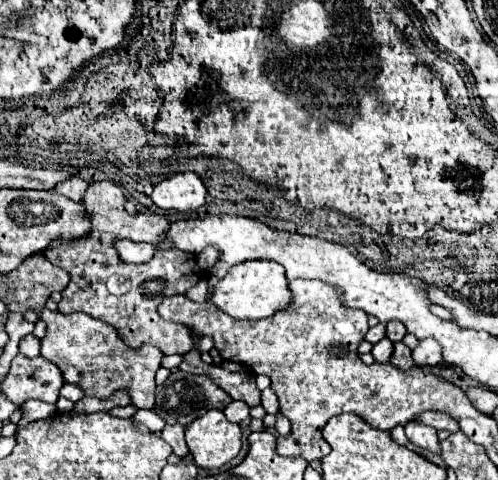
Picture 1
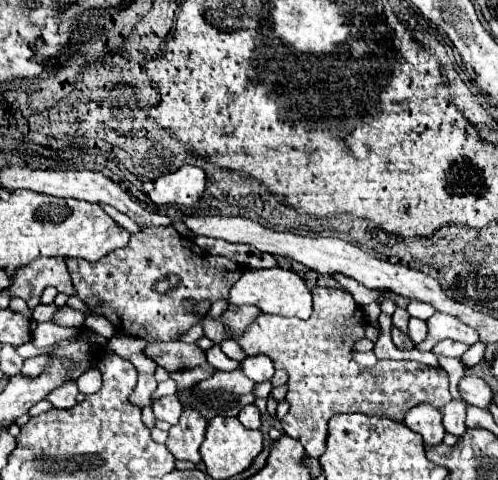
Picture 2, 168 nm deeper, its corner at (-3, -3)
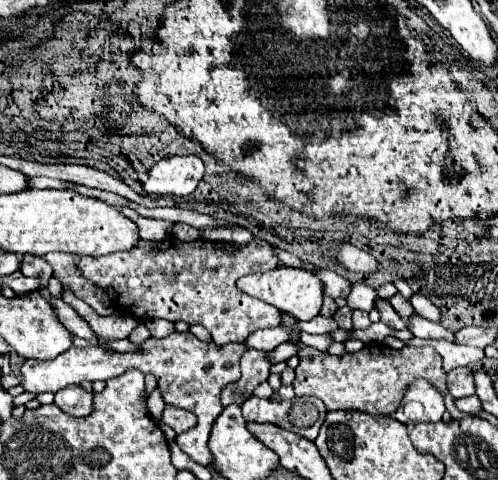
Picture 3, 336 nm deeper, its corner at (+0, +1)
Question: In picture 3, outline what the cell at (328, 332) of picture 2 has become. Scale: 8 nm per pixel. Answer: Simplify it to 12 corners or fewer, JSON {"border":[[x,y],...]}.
{"border":[[299,341],[295,395],[327,411],[393,415],[409,383],[445,395],[447,373],[431,347],[335,357]]}

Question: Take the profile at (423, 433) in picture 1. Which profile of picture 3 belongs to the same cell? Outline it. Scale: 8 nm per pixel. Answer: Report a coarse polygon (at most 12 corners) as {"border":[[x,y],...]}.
{"border":[[427,381],[405,391],[393,415],[405,425],[437,423],[441,393]]}

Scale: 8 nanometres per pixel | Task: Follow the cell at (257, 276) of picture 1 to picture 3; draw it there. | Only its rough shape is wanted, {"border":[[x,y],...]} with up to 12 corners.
{"border":[[293,267],[237,279],[247,295],[295,315],[319,315],[323,287]]}

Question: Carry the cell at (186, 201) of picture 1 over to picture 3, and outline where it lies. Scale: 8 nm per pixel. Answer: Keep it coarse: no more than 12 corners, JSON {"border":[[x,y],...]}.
{"border":[[197,155],[153,165],[149,195],[187,197],[203,179]]}

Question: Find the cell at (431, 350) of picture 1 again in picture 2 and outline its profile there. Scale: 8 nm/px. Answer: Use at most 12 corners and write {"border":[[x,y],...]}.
{"border":[[440,341],[432,353],[460,357],[470,345],[452,341]]}

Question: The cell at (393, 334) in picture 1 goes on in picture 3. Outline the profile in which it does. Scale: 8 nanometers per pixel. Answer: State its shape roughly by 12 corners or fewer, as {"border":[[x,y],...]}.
{"border":[[399,293],[389,299],[399,317],[407,319],[413,307]]}

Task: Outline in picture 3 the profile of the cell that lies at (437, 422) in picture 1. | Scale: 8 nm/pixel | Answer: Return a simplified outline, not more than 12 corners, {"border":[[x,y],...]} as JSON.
{"border":[[477,395],[455,399],[455,405],[463,413],[479,413],[481,403]]}

